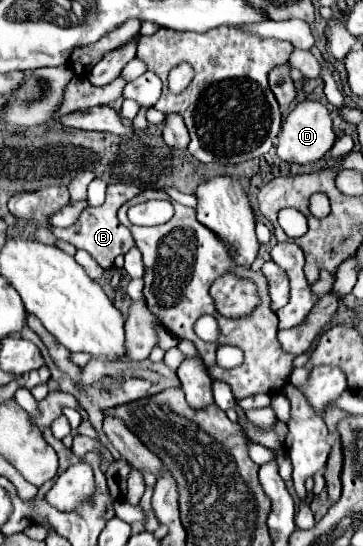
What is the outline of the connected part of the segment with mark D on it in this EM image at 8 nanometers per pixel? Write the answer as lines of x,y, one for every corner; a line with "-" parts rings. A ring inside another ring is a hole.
302,100
296,104
296,108
284,118
282,122
282,132
278,134
278,156
286,162
296,162
296,164
310,164
320,160
334,144
336,136
332,132
332,118
330,112
324,104
318,100

